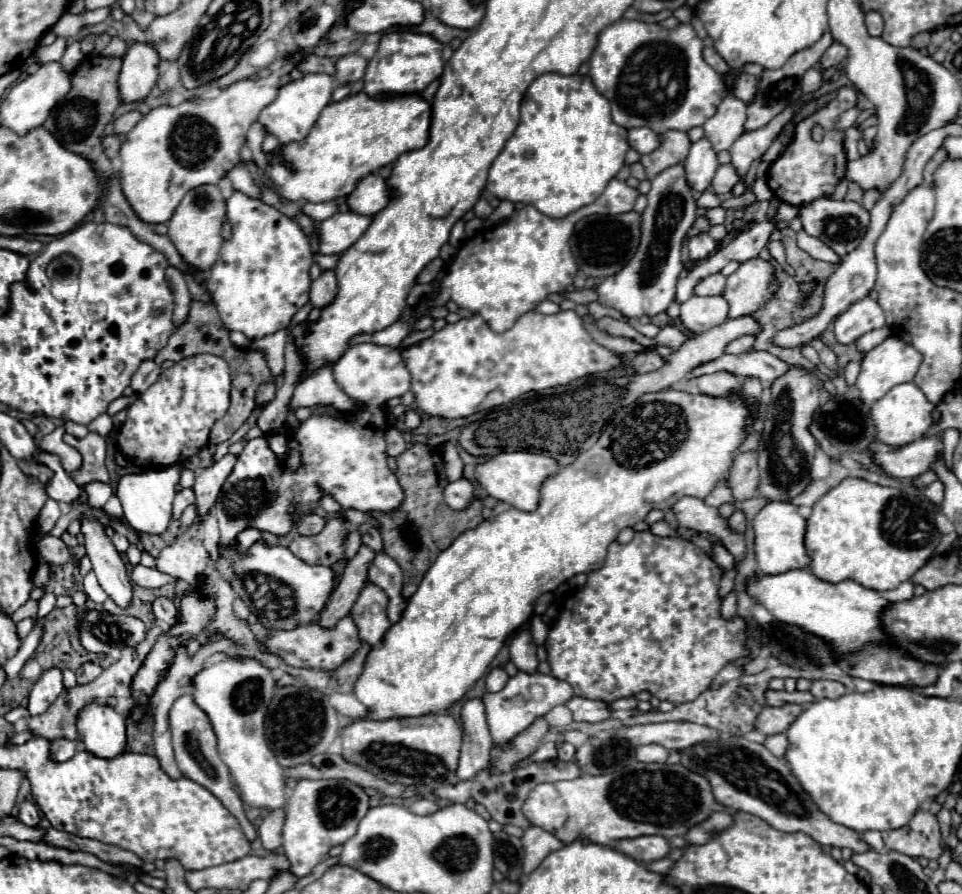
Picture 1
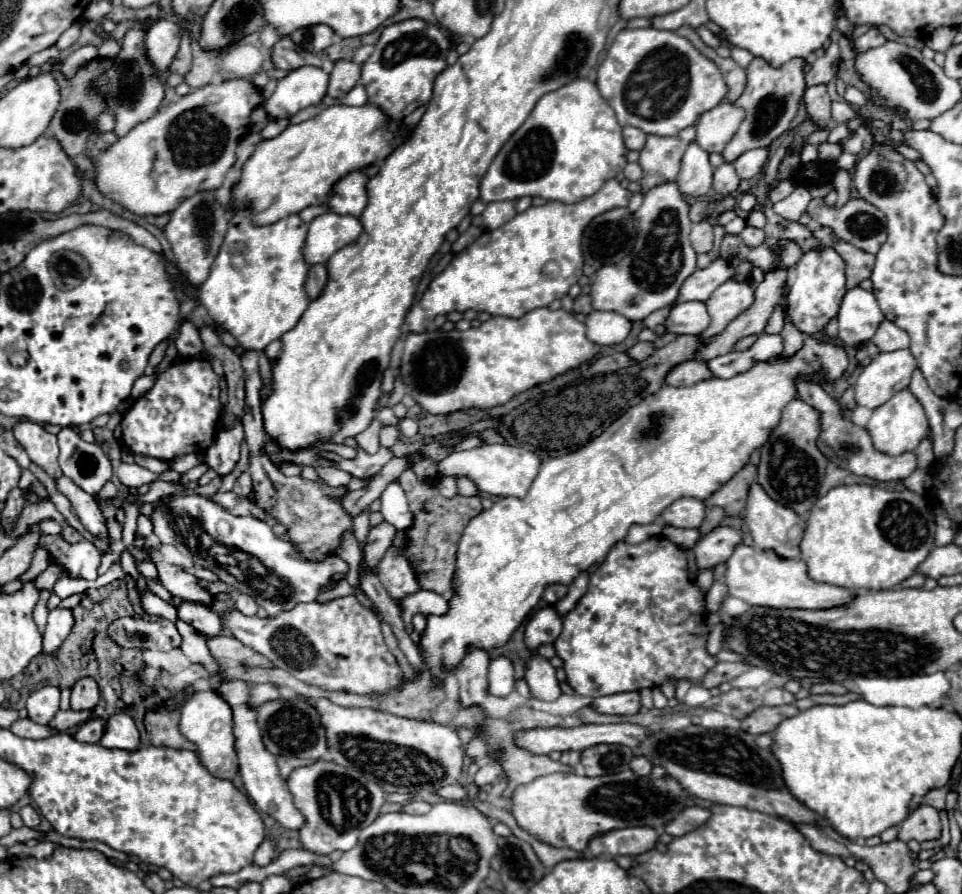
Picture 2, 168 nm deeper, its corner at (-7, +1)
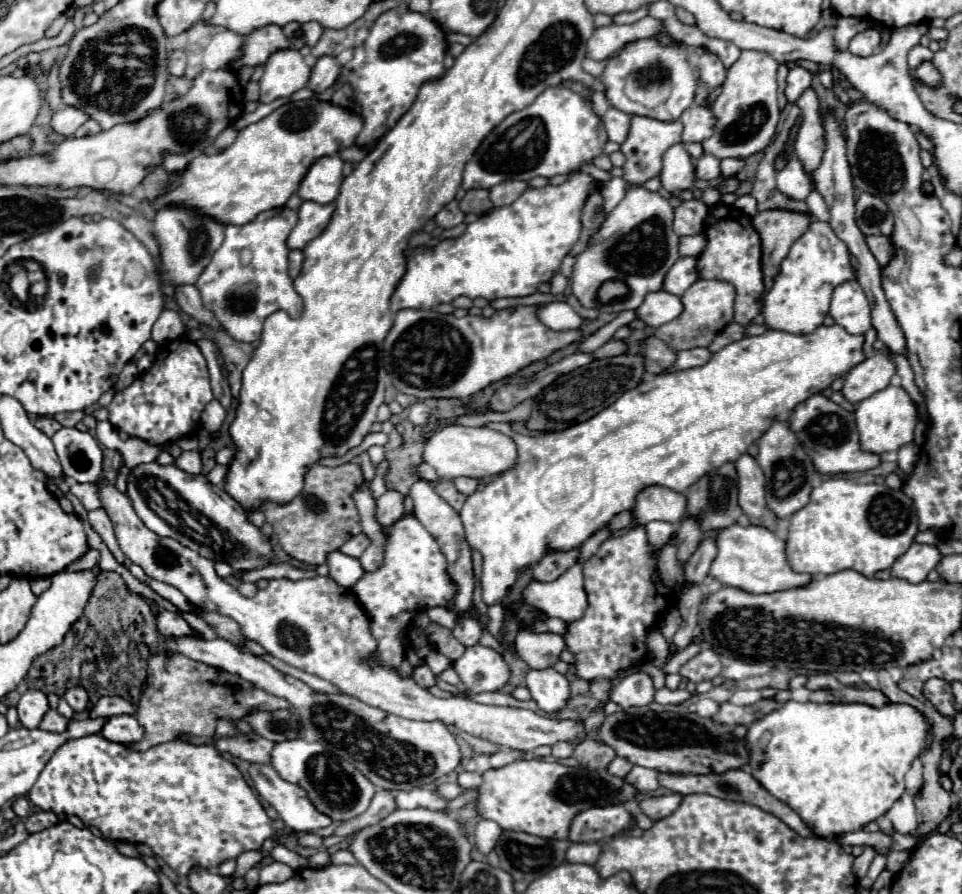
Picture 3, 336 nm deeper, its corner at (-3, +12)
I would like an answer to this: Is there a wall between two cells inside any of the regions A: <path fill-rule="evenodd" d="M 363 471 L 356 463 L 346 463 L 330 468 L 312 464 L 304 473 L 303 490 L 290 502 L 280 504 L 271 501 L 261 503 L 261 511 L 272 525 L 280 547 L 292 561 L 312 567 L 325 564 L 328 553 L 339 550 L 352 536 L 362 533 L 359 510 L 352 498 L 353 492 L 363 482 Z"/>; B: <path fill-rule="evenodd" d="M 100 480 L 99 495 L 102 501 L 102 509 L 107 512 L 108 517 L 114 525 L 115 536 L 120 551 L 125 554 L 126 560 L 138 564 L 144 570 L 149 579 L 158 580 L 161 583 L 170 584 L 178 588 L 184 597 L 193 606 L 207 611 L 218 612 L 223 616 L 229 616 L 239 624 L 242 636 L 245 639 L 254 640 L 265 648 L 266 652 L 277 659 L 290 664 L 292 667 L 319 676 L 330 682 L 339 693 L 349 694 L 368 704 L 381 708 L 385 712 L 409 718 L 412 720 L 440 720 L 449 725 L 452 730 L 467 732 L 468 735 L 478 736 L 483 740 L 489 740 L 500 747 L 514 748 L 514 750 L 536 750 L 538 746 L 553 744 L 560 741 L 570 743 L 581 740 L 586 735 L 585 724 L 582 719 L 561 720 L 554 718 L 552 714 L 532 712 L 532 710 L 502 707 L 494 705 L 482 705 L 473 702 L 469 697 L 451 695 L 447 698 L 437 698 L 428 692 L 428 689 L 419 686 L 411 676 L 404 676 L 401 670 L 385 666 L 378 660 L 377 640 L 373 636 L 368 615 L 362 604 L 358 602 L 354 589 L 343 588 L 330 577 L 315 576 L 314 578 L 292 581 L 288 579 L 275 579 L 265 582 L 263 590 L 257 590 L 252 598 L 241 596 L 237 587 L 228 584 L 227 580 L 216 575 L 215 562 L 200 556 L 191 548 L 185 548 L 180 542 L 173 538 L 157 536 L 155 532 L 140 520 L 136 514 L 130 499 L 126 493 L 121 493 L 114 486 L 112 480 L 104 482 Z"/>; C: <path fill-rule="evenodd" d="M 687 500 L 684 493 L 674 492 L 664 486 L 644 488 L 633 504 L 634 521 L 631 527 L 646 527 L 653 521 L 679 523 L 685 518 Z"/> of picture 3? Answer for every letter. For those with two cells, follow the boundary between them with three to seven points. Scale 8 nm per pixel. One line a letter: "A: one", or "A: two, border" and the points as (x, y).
A: one
B: one
C: one

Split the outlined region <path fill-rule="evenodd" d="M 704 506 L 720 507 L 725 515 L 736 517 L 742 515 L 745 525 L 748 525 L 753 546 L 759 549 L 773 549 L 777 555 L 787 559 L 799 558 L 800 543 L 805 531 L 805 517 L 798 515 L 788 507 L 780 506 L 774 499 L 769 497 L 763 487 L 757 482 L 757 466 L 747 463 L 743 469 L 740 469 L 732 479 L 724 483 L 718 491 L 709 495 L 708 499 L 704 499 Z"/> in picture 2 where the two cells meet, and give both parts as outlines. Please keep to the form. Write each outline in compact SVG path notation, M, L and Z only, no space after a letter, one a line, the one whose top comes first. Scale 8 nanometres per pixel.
M747 463L723 487L704 499L704 506L720 507L726 516L741 516L745 510L749 487L754 482L757 482L757 466Z
M754 482L749 487L742 517L743 521L746 521L745 525L748 525L747 530L750 529L749 532L752 533L753 546L756 548L773 549L777 555L787 559L801 556L799 546L805 531L805 517L798 515L788 507L780 506L774 499L769 497L768 493L764 491L758 482Z

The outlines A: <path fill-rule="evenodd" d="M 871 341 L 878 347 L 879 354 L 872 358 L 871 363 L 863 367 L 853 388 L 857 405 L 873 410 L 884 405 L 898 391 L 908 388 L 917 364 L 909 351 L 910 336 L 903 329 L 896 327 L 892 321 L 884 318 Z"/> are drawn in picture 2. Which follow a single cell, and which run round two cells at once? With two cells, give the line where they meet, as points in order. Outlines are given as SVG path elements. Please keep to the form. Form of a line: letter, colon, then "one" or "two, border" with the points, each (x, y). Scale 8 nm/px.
A: two, border (908, 349), (899, 348), (897, 350), (879, 352)

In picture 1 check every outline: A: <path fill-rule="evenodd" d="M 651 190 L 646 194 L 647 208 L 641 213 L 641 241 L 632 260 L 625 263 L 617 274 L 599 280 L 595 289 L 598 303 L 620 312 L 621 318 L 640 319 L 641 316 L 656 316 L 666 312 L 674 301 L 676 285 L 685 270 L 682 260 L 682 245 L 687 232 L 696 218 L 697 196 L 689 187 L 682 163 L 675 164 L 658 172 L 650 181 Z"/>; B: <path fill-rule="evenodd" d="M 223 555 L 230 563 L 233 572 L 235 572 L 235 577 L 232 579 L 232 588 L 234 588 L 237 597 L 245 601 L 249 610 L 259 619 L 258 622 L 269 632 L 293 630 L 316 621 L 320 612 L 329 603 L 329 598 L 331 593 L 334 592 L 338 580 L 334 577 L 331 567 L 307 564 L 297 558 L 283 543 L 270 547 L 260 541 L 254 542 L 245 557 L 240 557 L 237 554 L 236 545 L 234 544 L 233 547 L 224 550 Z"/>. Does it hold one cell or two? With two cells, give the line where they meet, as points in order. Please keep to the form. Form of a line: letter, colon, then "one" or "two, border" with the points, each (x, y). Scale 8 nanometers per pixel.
A: one
B: one

